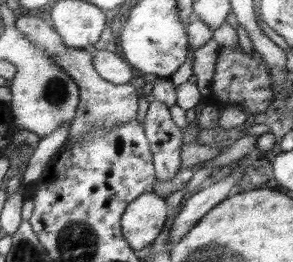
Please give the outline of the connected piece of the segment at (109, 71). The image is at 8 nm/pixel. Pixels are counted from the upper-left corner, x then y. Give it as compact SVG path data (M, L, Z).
M94 49L93 65L96 72L106 80L116 84L130 83L132 69L120 53L113 53L107 49Z

